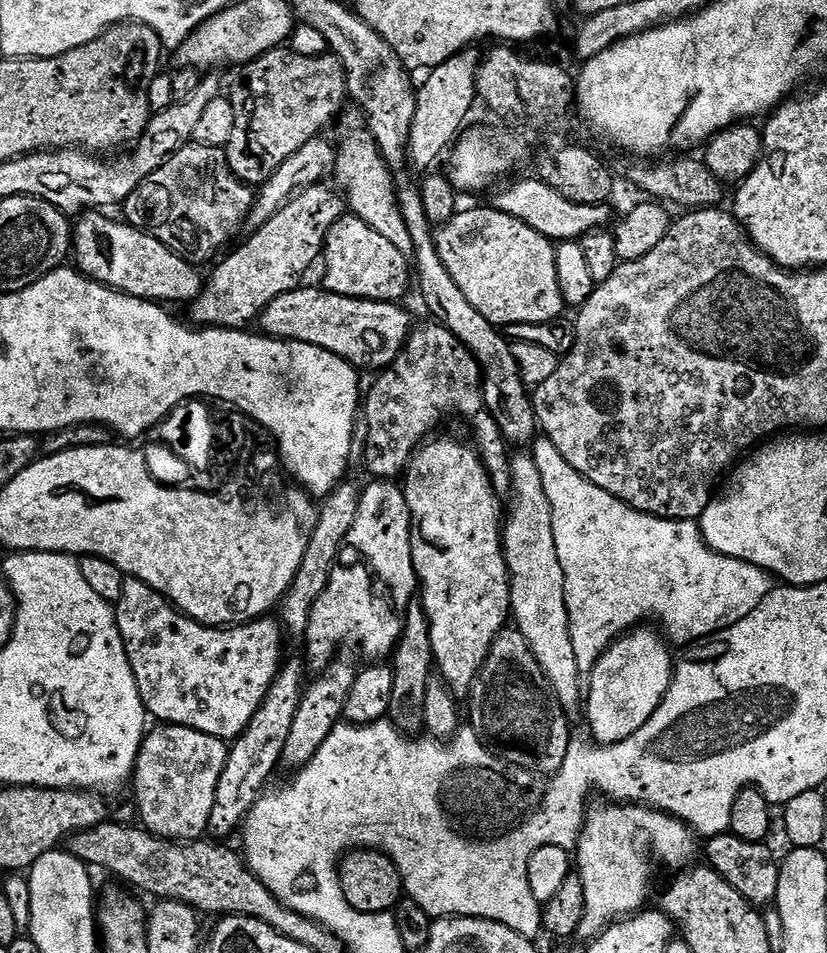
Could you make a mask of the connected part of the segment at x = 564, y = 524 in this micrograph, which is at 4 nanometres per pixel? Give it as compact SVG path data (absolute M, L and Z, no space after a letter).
M546 438L537 439L531 445L530 452L536 458L538 474L542 474L542 486L544 487L546 498L550 498L550 514L552 515L552 525L554 526L554 546L558 546L558 562L562 562L562 574L564 575L566 610L568 611L568 621L570 622L570 642L574 642L574 658L578 661L578 670L581 677L587 678L591 676L598 658L602 658L602 654L606 649L615 640L620 639L621 636L633 631L637 626L643 625L640 624L643 620L657 620L660 623L658 625L659 631L673 645L691 646L704 640L707 636L714 635L715 632L721 632L730 626L734 626L742 618L754 614L754 610L758 610L762 598L766 598L772 593L774 580L769 573L763 572L761 568L754 566L750 562L735 560L732 557L724 556L722 553L712 551L710 545L705 542L697 521L664 520L661 516L651 516L645 512L638 511L636 508L631 508L626 502L614 498L614 494L610 494L606 490L594 486L589 480L584 479L582 474L578 474L578 470L574 470L574 466L570 466L570 462L566 462L566 458L562 458L562 454L558 454L558 446L554 446L554 442L550 442Z

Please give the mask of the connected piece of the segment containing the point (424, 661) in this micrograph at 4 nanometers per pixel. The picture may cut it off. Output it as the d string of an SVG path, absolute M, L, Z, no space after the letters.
M423 603L408 605L400 641L390 657L390 667L394 674L394 690L390 694L388 711L391 723L405 734L419 733L424 726L422 706L426 702L426 686L434 679L434 646L430 646L430 622Z

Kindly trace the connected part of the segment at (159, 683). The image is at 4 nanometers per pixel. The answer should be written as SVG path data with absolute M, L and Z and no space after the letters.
M125 579L122 598L115 604L118 630L126 646L126 658L134 670L145 713L156 722L177 724L225 742L236 740L250 726L250 718L262 706L282 667L286 633L272 618L250 620L235 626L209 626L191 620L162 594L141 580Z

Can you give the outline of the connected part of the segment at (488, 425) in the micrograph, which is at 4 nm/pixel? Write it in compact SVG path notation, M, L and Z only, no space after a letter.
M427 323L420 329L417 327L409 335L399 358L377 375L380 377L363 397L362 424L363 427L364 424L368 427L368 437L364 440L364 464L368 467L369 477L390 481L403 477L417 448L435 433L432 431L443 422L444 416L461 416L464 420L472 420L472 428L476 431L474 447L480 453L484 468L492 478L493 488L497 493L507 493L512 481L510 445L504 439L502 430L498 430L498 424L494 422L490 410L484 406L484 389L478 362L472 351L457 336L450 334L450 330L446 330L442 324Z

